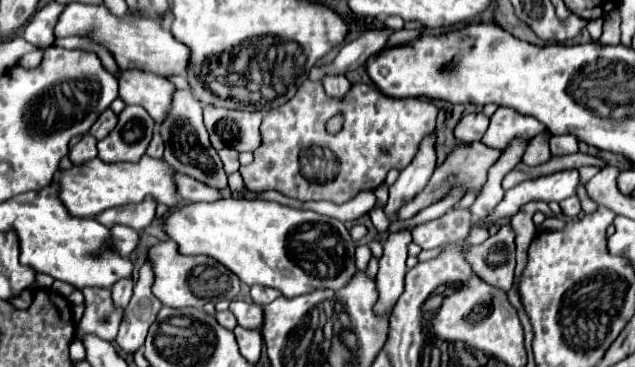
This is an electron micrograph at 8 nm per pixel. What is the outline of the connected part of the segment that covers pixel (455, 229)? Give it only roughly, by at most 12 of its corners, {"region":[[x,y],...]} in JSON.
{"region":[[467,209],[413,227],[421,249],[461,241],[471,231]]}

